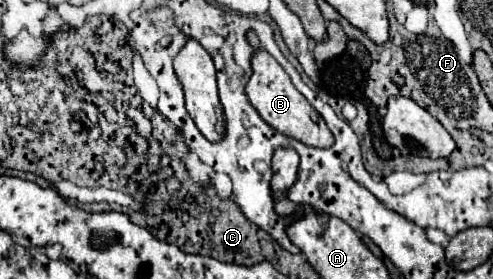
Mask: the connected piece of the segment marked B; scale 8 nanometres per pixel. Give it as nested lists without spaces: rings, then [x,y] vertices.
[[[248,30],[246,40],[256,48],[256,54],[252,58],[252,70],[254,72],[246,84],[246,94],[248,94],[248,100],[252,102],[252,106],[258,110],[258,114],[270,126],[274,126],[278,132],[282,132],[290,138],[296,138],[308,146],[314,146],[314,148],[330,148],[334,144],[334,134],[326,126],[324,118],[294,88],[294,84],[290,82],[290,76],[282,70],[282,66],[268,52],[258,48],[258,36],[254,30]]]

